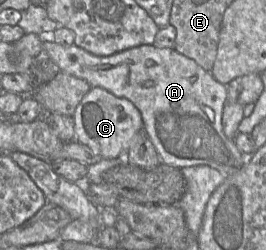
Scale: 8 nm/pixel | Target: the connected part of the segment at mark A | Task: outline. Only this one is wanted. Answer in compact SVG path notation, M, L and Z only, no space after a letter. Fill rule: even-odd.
M45 38L43 54L55 63L60 71L85 80L91 88L101 87L117 97L130 100L141 112L144 129L161 163L177 168L207 165L225 176L238 172L246 163L248 156L238 149L234 139L228 138L223 130L222 115L227 102L227 86L218 82L211 72L203 69L193 59L178 53L174 48L141 45L111 56L96 56L75 44L63 46L51 38Z

